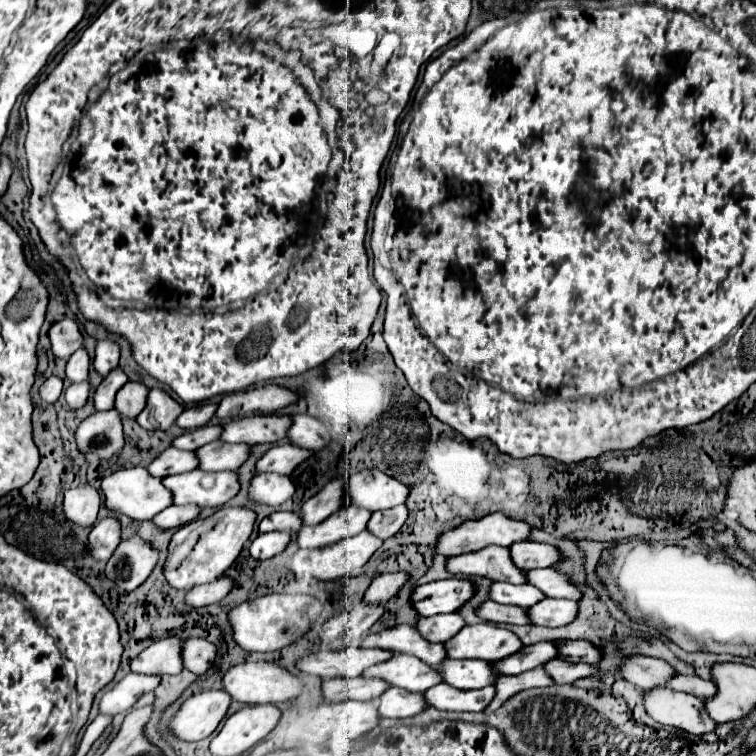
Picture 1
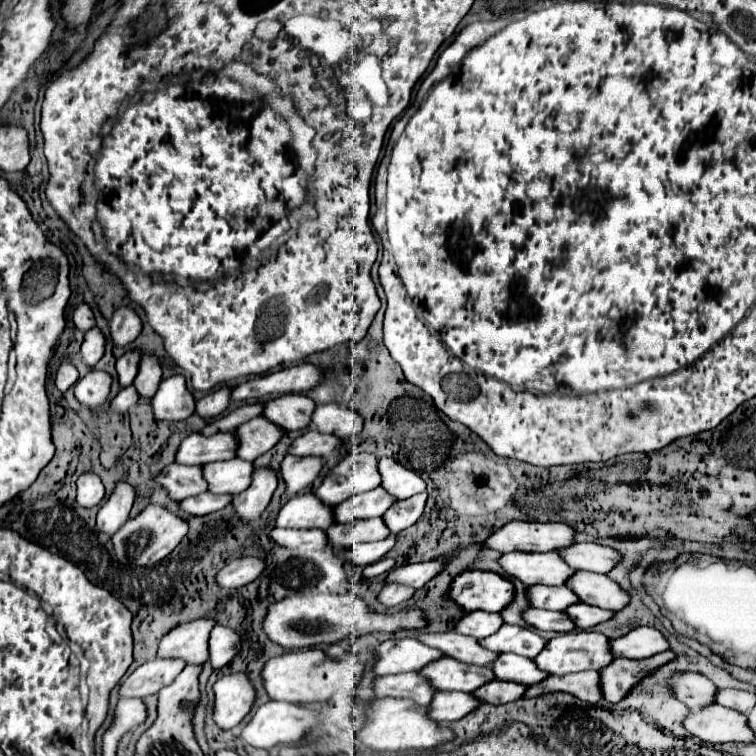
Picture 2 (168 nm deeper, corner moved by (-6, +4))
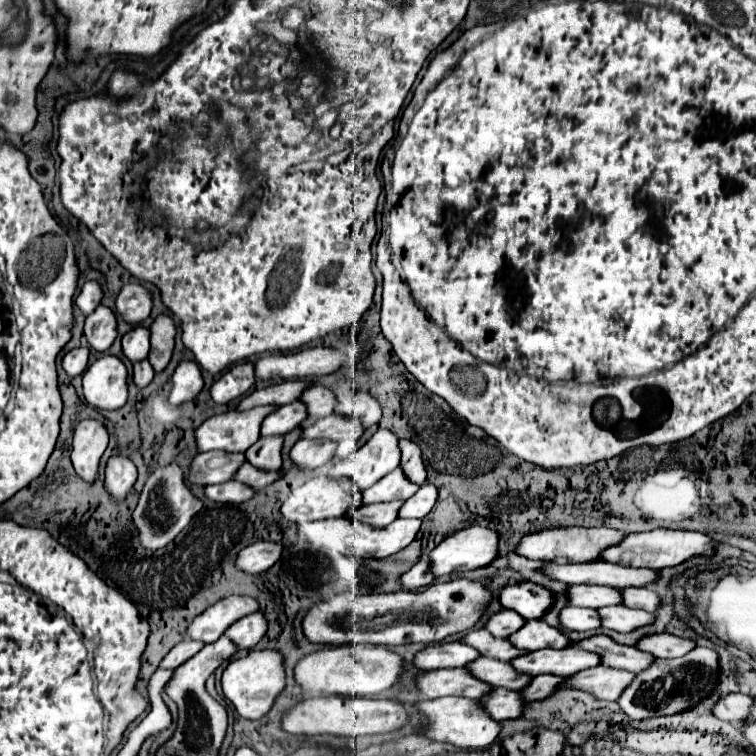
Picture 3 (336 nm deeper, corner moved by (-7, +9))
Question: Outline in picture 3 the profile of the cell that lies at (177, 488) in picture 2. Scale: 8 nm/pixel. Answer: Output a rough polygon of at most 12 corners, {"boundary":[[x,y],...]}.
{"boundary":[[206,451],[190,467],[190,483],[230,481],[244,453]]}

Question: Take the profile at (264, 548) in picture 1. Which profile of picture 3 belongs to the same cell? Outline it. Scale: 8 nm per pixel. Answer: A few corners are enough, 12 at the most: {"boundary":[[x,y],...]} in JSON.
{"boundary":[[352,517],[300,523],[310,543],[354,559],[388,557],[422,519],[376,529]]}

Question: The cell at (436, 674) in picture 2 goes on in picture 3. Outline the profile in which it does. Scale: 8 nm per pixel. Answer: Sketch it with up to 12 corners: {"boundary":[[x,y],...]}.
{"boundary":[[480,657],[468,669],[492,687],[520,691],[530,675],[510,663]]}

